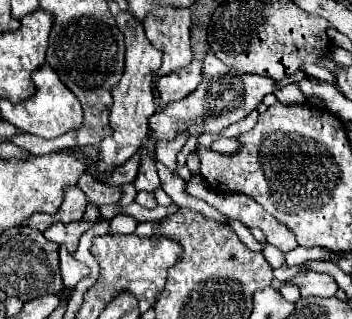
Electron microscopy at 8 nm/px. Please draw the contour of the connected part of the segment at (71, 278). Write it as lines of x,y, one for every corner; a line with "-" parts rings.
65,247
59,249
59,267
61,267
61,277
63,277
63,287
67,289
73,289
83,277
89,275
89,267
79,263
73,255
69,255

